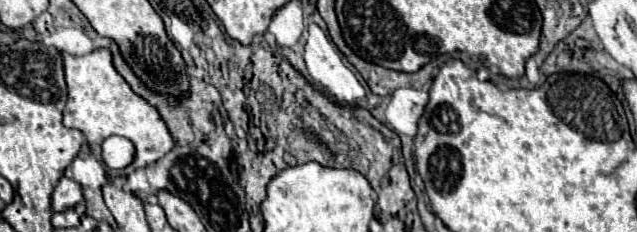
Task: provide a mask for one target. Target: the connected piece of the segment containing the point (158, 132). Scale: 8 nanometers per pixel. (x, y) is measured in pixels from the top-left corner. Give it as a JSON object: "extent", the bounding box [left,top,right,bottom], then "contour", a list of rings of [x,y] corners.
{"extent":[63,50,173,174],"contour":[[[93,50],[85,56],[63,54],[63,62],[65,62],[65,80],[69,88],[69,100],[63,110],[63,124],[67,128],[83,132],[95,158],[99,154],[101,140],[111,134],[125,136],[135,144],[137,150],[135,160],[131,166],[125,168],[127,174],[157,162],[173,148],[173,136],[169,134],[169,130],[165,130],[161,116],[153,106],[149,106],[143,98],[139,98],[129,88],[129,84],[117,74],[109,50]]]}

